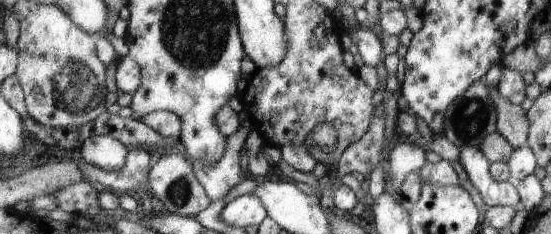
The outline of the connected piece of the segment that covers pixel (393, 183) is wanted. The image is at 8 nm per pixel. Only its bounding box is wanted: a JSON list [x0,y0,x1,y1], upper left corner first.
[385,141,426,201]

